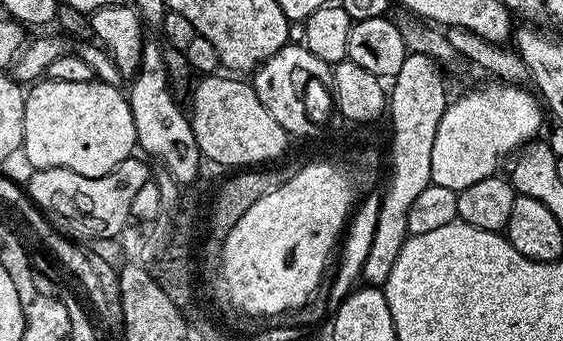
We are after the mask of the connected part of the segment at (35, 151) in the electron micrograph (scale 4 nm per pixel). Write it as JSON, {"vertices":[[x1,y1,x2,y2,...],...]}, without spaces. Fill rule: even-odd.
{"vertices":[[40,80,27,91,24,100,24,144,22,155,29,167,45,170,51,166,66,168,82,176,106,176,118,168,137,149,134,116,127,97,117,87,99,80,91,82,54,82]]}

